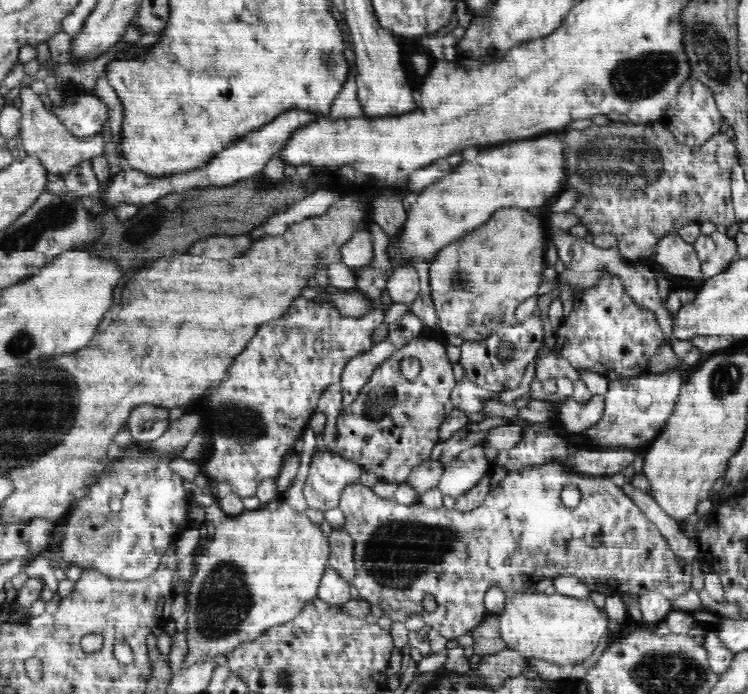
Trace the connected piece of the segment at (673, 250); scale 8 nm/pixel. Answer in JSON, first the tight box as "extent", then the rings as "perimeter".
{"extent":[653,229,704,287],"perimeter":[[[676,229],[664,231],[657,239],[653,250],[656,266],[667,276],[686,277],[699,287],[704,281],[701,262],[696,249],[686,242]]]}

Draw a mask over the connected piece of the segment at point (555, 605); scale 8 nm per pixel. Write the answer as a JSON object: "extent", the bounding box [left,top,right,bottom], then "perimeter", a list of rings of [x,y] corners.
{"extent":[499,592,610,667],"perimeter":[[[521,592],[510,595],[499,617],[500,632],[508,648],[565,667],[580,664],[592,656],[600,638],[610,629],[610,613],[590,596]]]}

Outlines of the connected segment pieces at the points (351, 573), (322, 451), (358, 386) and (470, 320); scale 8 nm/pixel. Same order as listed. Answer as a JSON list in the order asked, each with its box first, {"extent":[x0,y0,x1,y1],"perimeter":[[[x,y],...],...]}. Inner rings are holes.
[{"extent":[330,526,357,586],"perimeter":[[[345,526],[333,528],[332,532],[330,532],[330,538],[331,544],[333,544],[330,567],[351,586],[354,584],[357,576],[353,538]]]},{"extent":[304,440,363,514],"perimeter":[[[322,440],[314,447],[304,484],[308,506],[325,514],[339,504],[342,487],[358,481],[362,472],[363,468],[356,461],[340,455],[336,447]]]},{"extent":[339,336,398,413],"perimeter":[[[388,336],[384,340],[380,340],[380,342],[376,342],[372,346],[372,350],[359,354],[347,362],[339,378],[340,392],[342,392],[340,413],[344,412],[356,400],[376,365],[385,358],[390,358],[396,352],[396,349],[398,349],[396,341]]]},{"extent":[430,207,552,341],"perimeter":[[[506,207],[492,214],[488,222],[468,231],[435,254],[430,266],[430,285],[439,319],[438,325],[442,332],[446,335],[455,334],[465,341],[479,341],[500,332],[502,328],[514,328],[517,307],[528,298],[538,297],[540,286],[545,283],[545,252],[552,243],[547,215],[548,213],[543,213],[537,208]]]}]

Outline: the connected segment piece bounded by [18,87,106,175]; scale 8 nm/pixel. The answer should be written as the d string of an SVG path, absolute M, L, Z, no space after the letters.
M23 87L20 92L19 110L23 113L22 141L26 143L26 152L38 153L42 161L49 166L51 173L65 175L80 162L86 162L90 157L102 155L106 150L106 136L96 133L80 138L73 135L56 114L48 113L39 96L30 89Z

